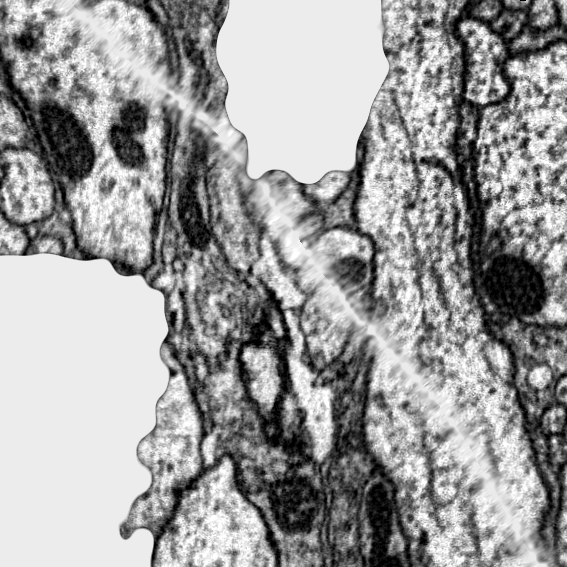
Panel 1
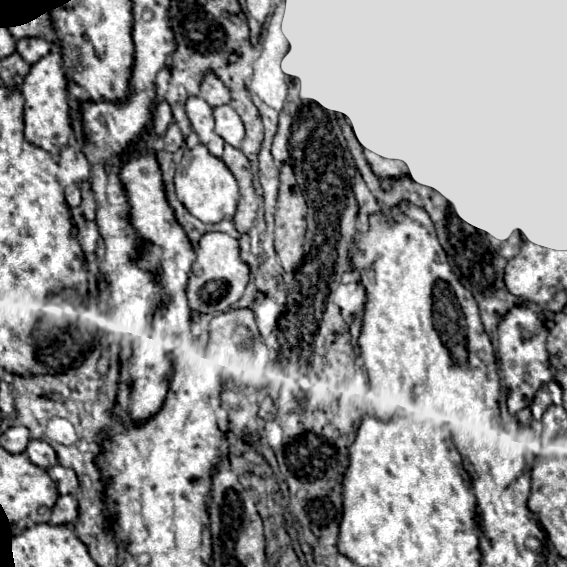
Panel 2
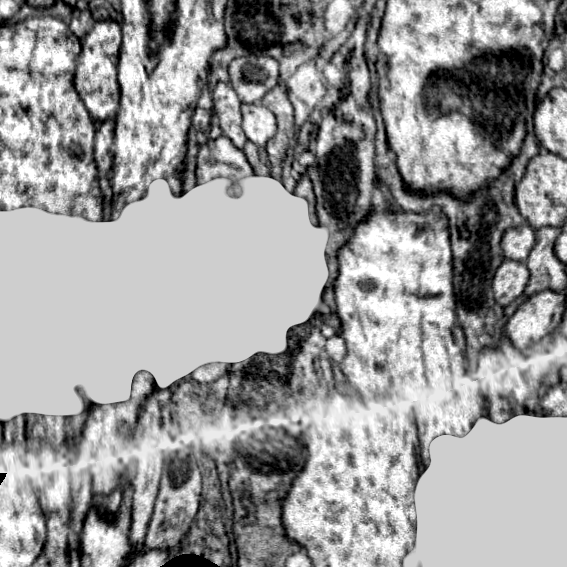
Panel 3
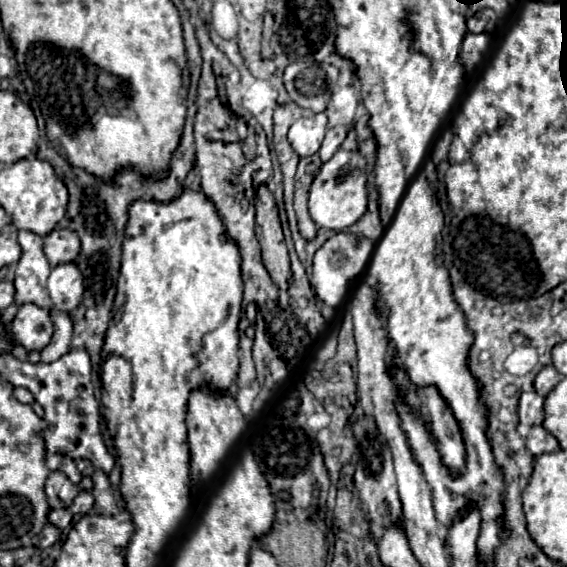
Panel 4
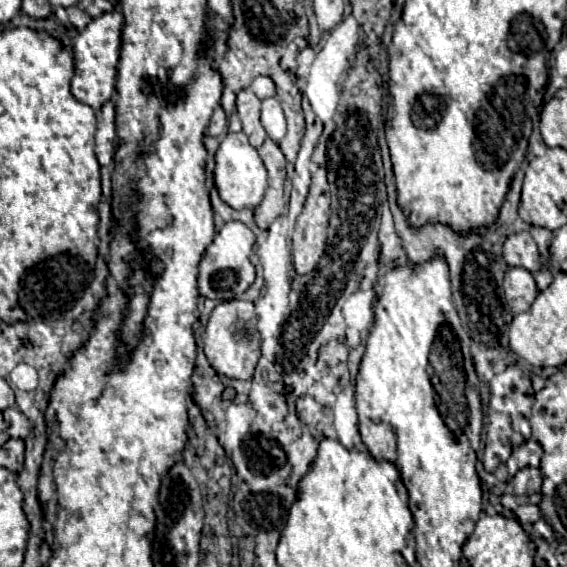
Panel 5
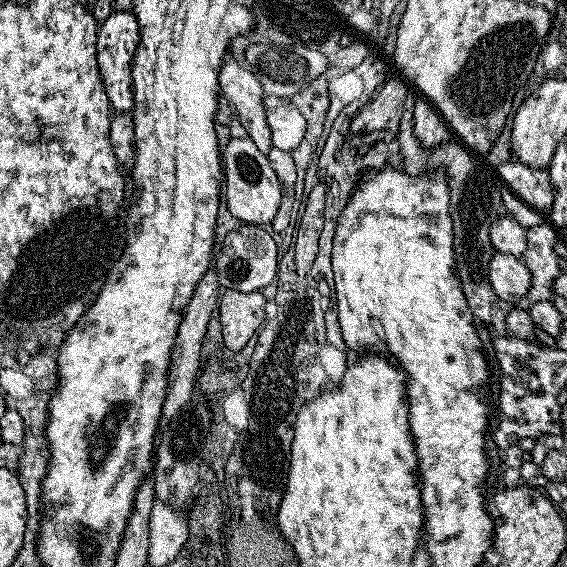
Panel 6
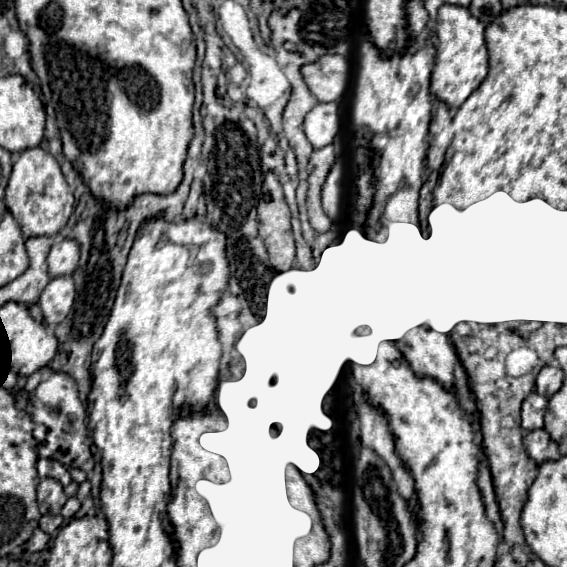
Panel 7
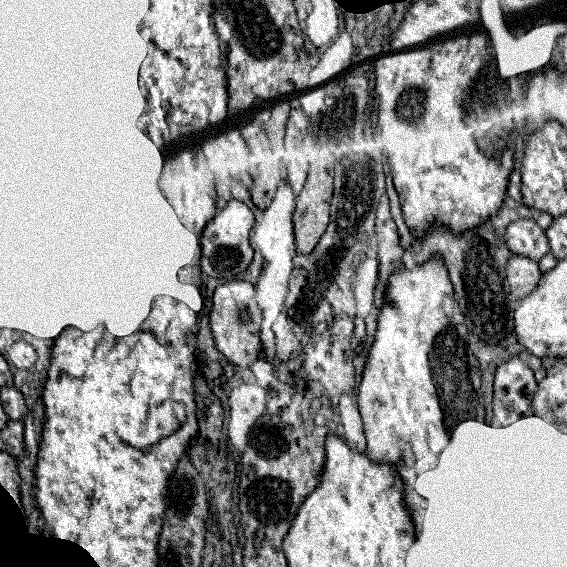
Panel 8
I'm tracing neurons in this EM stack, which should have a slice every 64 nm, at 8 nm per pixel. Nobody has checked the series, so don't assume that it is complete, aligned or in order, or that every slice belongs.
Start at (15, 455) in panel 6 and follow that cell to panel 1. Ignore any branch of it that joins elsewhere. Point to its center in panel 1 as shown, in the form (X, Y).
(561, 452)

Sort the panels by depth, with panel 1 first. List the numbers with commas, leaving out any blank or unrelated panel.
1, 8, 5, 2, 7, 3, 4, 6

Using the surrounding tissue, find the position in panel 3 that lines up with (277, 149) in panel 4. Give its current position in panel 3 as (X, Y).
(289, 140)

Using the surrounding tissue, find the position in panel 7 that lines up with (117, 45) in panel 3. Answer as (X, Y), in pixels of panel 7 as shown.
(438, 32)

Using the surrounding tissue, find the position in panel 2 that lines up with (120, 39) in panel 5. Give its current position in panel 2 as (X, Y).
(62, 79)

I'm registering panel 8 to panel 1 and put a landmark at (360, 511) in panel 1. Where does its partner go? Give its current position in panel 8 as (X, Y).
(204, 508)

